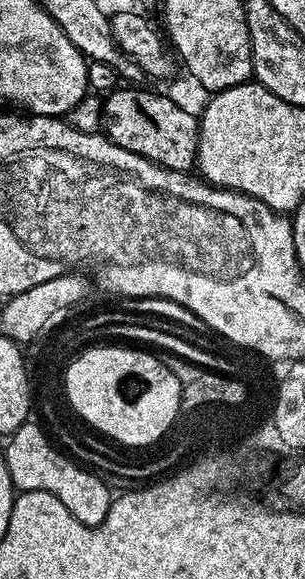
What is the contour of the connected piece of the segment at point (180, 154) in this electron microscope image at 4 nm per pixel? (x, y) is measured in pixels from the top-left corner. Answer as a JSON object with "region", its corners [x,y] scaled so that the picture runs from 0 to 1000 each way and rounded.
{"region":[[[410,147],[374,154],[338,171],[338,226],[377,250],[456,264],[498,282],[564,295],[610,299],[636,294],[652,250],[652,206],[607,185],[590,185],[541,164],[502,157],[449,157],[446,149]]]}

